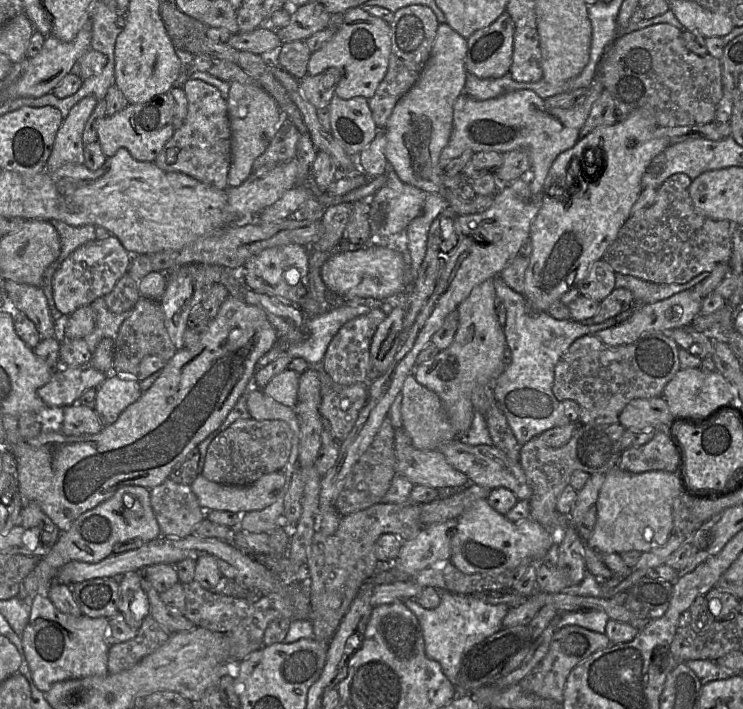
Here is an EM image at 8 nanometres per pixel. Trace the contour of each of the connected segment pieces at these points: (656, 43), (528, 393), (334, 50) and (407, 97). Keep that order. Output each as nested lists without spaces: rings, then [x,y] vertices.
[[[659,23],[629,32],[628,34],[622,34],[606,49],[596,67],[597,78],[602,82],[603,88],[609,91],[614,99],[618,121],[626,118],[633,110],[637,108],[648,109],[654,116],[658,127],[692,126],[698,124],[707,124],[715,120],[717,105],[723,96],[721,61],[709,54],[700,56],[690,51],[684,44],[682,37],[683,30],[684,29],[678,29],[671,24]]]
[[[500,277],[494,278],[494,288],[497,302],[502,303],[506,309],[506,324],[504,333],[506,344],[512,352],[512,361],[507,365],[502,374],[493,381],[494,395],[497,404],[507,418],[508,424],[518,441],[523,446],[533,437],[539,436],[543,432],[558,426],[564,426],[571,421],[565,416],[562,402],[553,393],[555,380],[555,367],[572,343],[585,335],[595,335],[595,333],[613,327],[620,323],[623,313],[606,320],[600,324],[592,324],[591,319],[586,319],[582,323],[573,320],[558,320],[544,311],[534,309],[525,296],[510,288]]]
[[[355,7],[346,11],[342,15],[342,19],[336,27],[332,39],[321,49],[311,54],[308,62],[308,75],[315,76],[329,68],[335,68],[340,73],[340,80],[335,91],[337,97],[343,100],[349,100],[353,97],[372,98],[388,70],[391,53],[390,32],[390,24],[381,18],[371,16],[361,7]]]
[[[447,23],[440,24],[429,60],[413,87],[397,102],[384,128],[386,136],[385,156],[399,179],[428,194],[440,194],[458,216],[476,213],[474,200],[463,198],[460,195],[460,189],[449,189],[443,185],[444,172],[439,166],[439,158],[442,150],[448,144],[452,133],[454,104],[464,92],[468,74],[465,67],[466,53],[467,39],[458,34]]]

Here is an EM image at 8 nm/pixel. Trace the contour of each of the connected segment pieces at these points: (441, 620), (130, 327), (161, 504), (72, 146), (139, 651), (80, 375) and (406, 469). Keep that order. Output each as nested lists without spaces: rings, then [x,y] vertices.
[[[442,591],[441,601],[436,608],[425,609],[415,599],[407,599],[403,604],[417,617],[423,631],[426,655],[439,662],[450,682],[457,688],[458,674],[464,656],[477,644],[499,631],[508,614],[507,604],[490,604],[477,594],[460,595]]]
[[[141,296],[123,321],[115,340],[113,372],[138,382],[159,372],[177,352],[165,325],[165,315],[158,301]]]
[[[170,478],[150,490],[150,502],[161,530],[161,536],[185,538],[192,535],[196,526],[206,518],[191,486],[178,484]]]
[[[88,95],[71,108],[56,134],[46,171],[55,171],[70,163],[84,163],[83,130],[98,102],[93,95]]]
[[[148,616],[133,639],[111,645],[108,651],[108,674],[116,674],[133,667],[169,638],[170,633]]]
[[[90,364],[59,367],[50,382],[37,390],[37,395],[48,407],[63,410],[78,403],[86,390],[97,389],[107,376]]]
[[[413,445],[395,451],[395,473],[406,477],[413,485],[435,489],[474,484],[465,474],[454,469],[439,451],[422,451]]]

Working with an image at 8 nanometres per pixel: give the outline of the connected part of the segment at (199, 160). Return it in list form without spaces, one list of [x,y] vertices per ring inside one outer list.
[[[198,79],[184,81],[182,89],[188,102],[187,116],[183,125],[176,129],[155,159],[158,168],[165,172],[186,174],[204,184],[220,190],[228,186],[231,160],[231,131],[227,113],[227,100],[219,90]]]

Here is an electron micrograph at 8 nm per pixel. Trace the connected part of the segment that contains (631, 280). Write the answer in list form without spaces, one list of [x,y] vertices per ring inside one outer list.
[[[703,272],[685,284],[657,284],[619,273],[615,275],[615,288],[628,289],[633,294],[634,303],[636,305],[644,305],[690,290],[693,286],[709,277],[709,275],[710,273]]]

